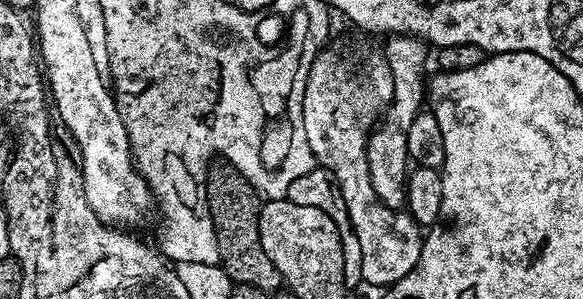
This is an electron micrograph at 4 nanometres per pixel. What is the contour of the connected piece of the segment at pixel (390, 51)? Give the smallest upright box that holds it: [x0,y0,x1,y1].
[367,35,429,209]

